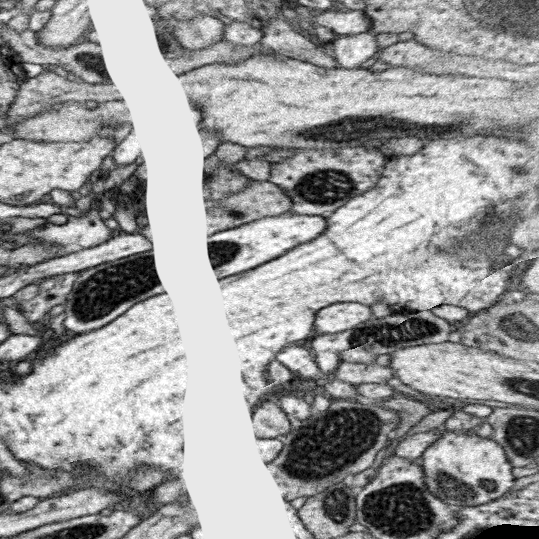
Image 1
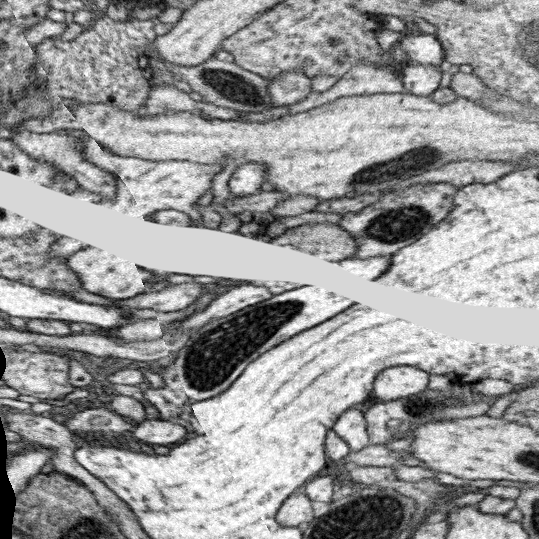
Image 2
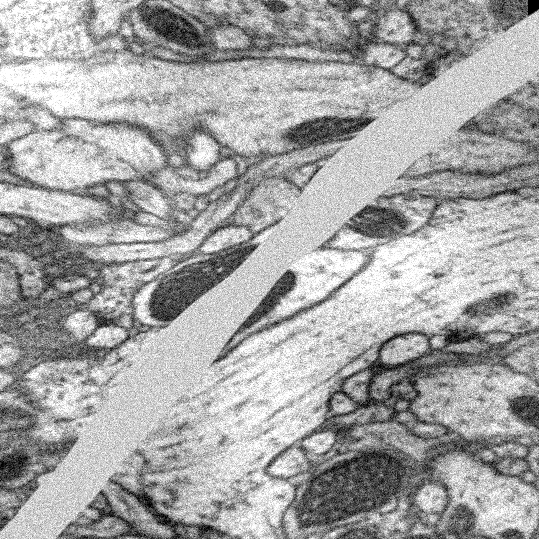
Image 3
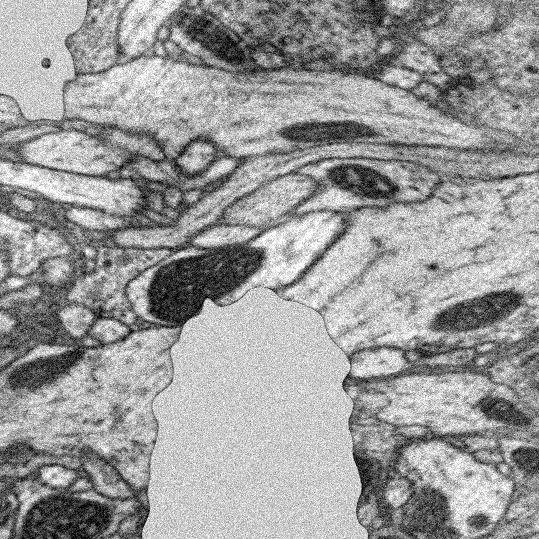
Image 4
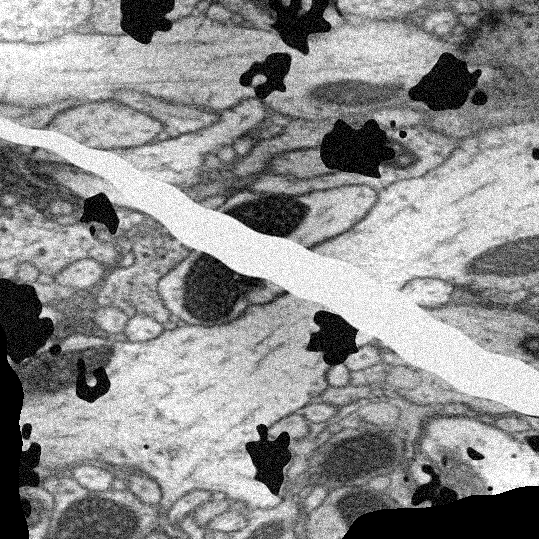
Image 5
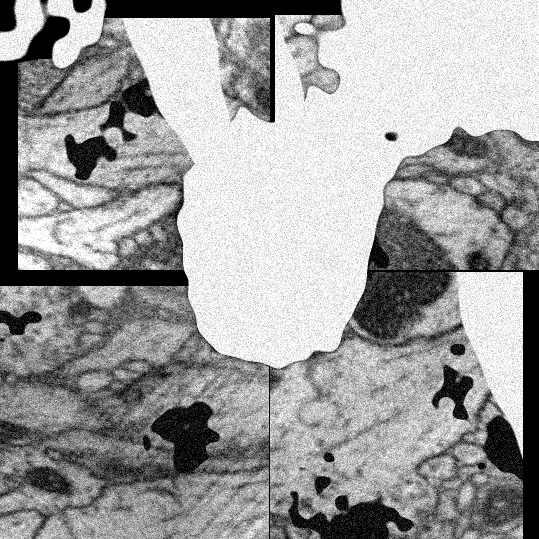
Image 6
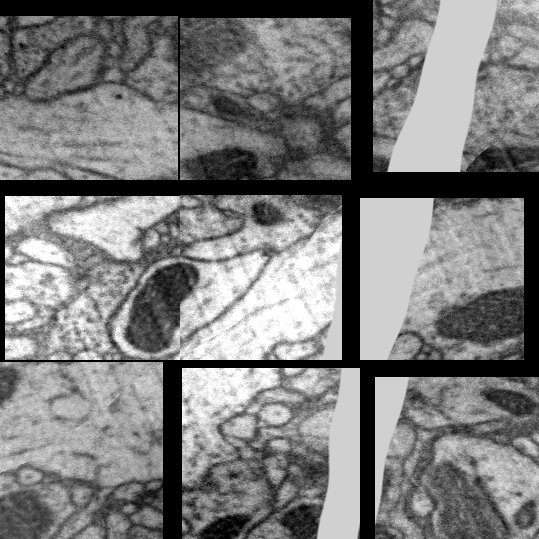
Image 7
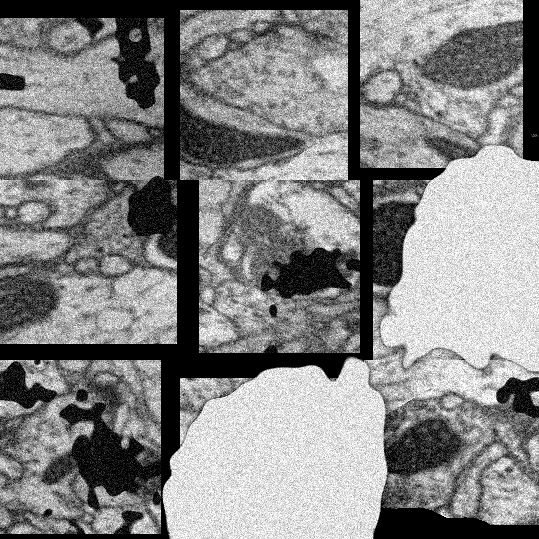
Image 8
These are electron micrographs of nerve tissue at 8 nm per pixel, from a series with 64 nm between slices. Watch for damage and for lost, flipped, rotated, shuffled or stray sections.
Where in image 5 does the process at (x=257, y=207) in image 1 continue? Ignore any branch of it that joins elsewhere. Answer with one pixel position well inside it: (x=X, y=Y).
(x=313, y=163)

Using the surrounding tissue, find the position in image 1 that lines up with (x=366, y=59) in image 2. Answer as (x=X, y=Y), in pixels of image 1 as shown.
(x=285, y=28)

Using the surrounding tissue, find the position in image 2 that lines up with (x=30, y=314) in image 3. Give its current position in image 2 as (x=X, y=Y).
(x=71, y=400)

